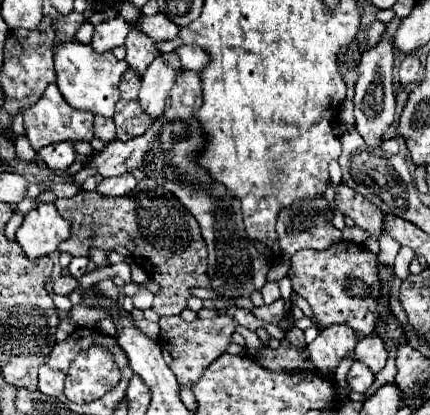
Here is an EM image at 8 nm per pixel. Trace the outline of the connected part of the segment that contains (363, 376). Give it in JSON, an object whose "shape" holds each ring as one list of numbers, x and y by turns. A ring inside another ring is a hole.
{"shape":[[353,362,347,374,347,384,353,392,365,392,373,384,373,372,367,366,363,366,361,362]]}

